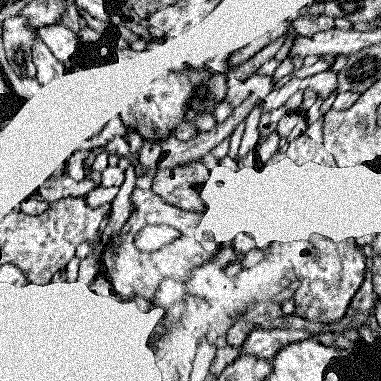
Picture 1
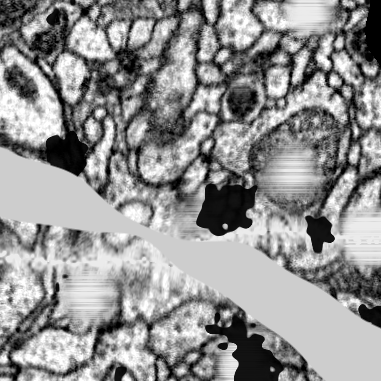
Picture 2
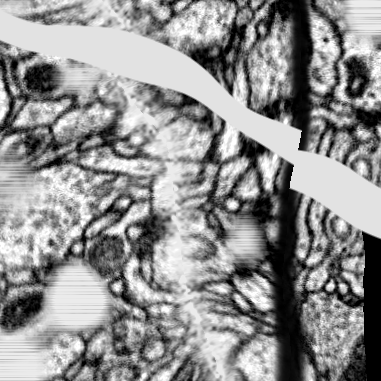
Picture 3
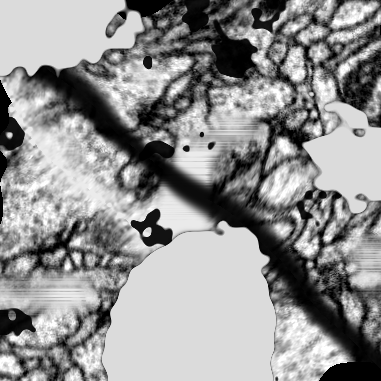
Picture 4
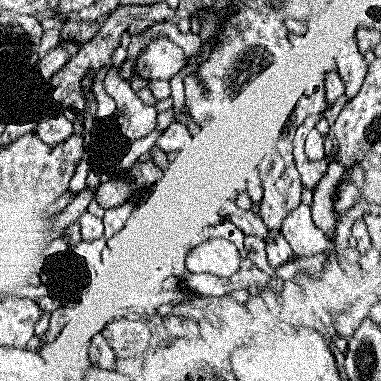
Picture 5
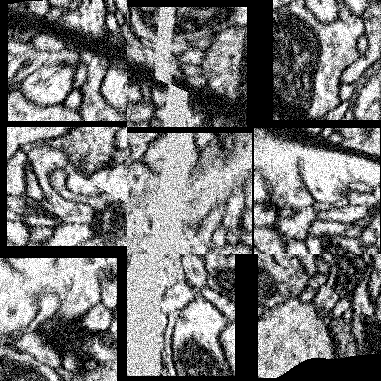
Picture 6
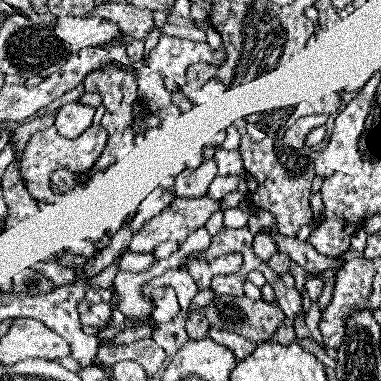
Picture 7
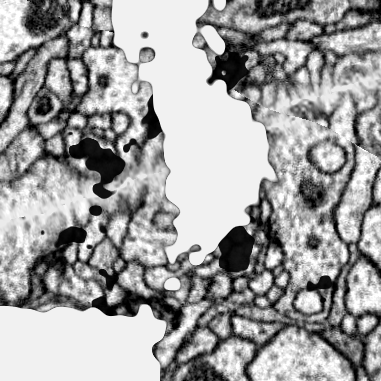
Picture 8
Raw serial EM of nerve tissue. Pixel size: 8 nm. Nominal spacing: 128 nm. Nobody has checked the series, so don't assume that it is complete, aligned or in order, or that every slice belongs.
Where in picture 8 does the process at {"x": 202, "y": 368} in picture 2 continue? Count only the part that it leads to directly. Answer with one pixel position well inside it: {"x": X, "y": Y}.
{"x": 203, "y": 341}

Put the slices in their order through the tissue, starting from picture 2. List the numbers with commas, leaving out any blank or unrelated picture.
2, 1, 8, 4, 3, 5, 7, 6

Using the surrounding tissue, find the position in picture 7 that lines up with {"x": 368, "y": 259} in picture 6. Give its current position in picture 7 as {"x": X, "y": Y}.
{"x": 375, "y": 318}

